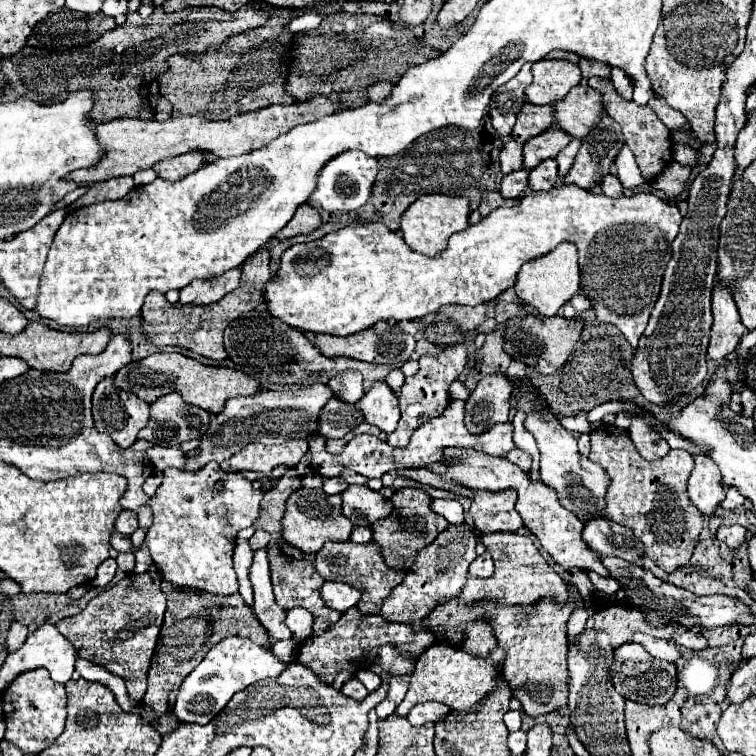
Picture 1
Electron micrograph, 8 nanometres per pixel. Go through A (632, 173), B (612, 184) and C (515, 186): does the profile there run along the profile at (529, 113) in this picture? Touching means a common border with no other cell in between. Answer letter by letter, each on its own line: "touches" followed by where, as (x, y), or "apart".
A: apart
B: apart
C: apart

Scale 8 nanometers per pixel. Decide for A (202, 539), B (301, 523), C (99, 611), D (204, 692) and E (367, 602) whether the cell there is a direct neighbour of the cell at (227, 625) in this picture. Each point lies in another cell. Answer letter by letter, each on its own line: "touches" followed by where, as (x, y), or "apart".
A: touches (197, 589)
B: apart
C: touches (156, 640)
D: touches (212, 647)
E: apart

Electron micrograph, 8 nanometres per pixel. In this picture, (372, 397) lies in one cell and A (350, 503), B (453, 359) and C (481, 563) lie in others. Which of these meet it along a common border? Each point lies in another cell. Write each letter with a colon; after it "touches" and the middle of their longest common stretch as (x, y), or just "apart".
A: apart
B: touches (400, 415)
C: apart

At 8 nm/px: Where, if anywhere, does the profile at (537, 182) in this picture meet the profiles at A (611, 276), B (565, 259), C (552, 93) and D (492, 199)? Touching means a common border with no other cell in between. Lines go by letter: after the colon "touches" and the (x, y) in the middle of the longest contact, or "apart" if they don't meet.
A: touches (547, 190)
B: apart
C: apart
D: apart

